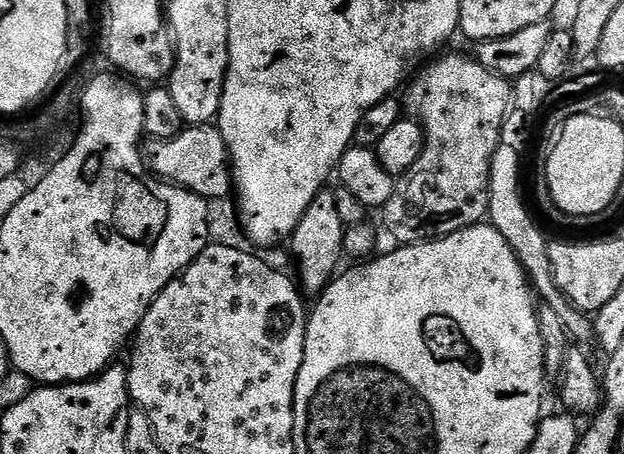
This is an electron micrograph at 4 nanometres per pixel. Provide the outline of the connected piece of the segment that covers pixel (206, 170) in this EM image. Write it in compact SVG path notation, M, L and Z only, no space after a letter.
M217 124L191 125L172 139L151 140L149 144L148 165L161 180L183 186L188 192L207 199L231 196L230 152Z

